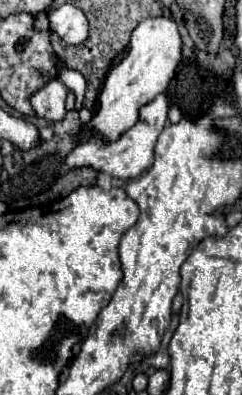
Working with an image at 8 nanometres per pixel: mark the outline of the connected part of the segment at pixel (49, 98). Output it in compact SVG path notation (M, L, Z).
M51 79L43 89L39 89L31 97L31 105L35 113L51 123L63 121L67 111L65 111L65 97L67 97L67 87L59 79Z

